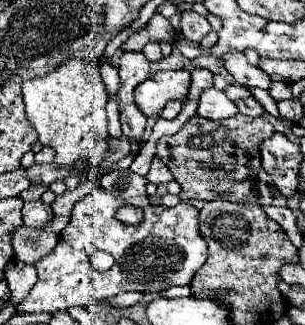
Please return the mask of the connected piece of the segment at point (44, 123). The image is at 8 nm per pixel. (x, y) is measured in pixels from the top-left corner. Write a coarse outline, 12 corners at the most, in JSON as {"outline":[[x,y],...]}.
{"outline":[[72,58],[24,82],[26,118],[56,166],[98,166],[108,92]]}

